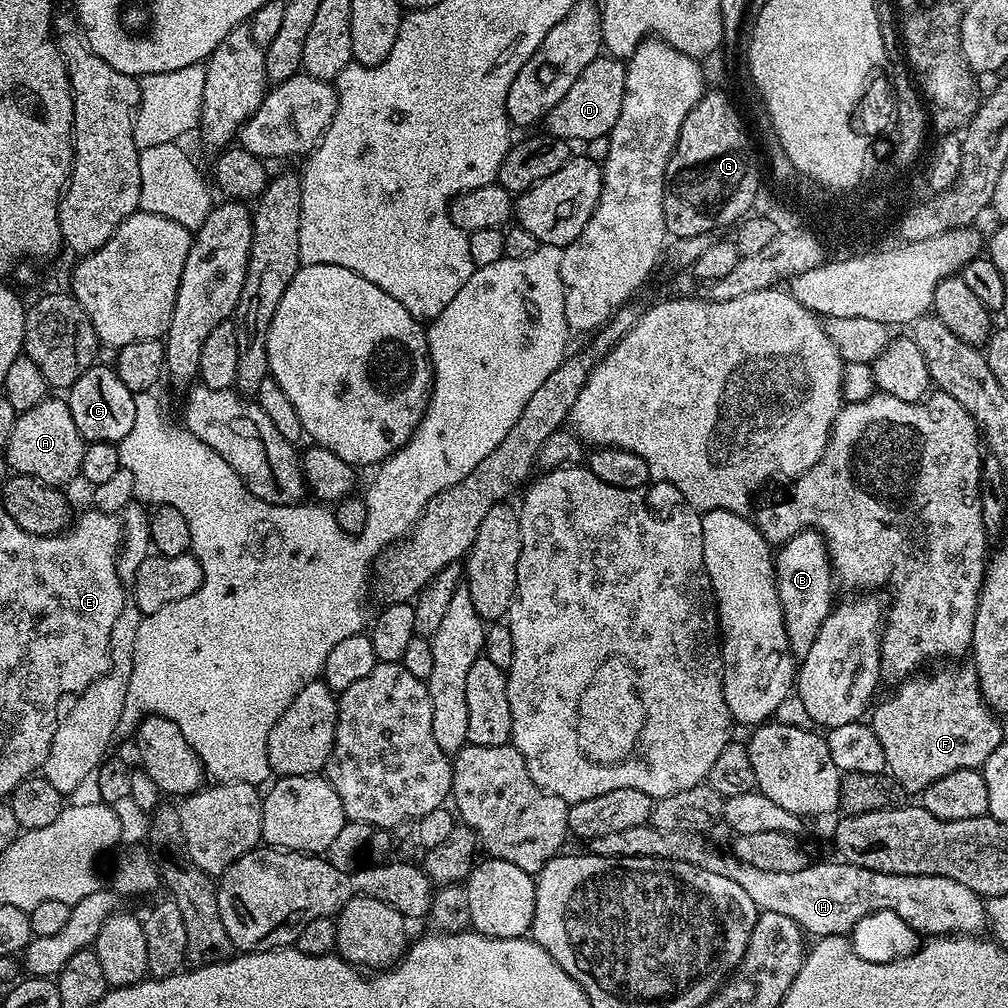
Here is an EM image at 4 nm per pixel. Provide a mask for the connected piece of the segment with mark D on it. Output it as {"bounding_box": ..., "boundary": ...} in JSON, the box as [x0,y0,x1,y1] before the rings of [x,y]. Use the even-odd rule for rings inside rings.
{"bounding_box":[546,54,628,142],"boundary":[[[601,54],[596,57],[582,74],[578,74],[578,82],[570,86],[566,98],[550,110],[546,117],[547,135],[557,136],[559,140],[569,142],[587,142],[599,136],[608,136],[622,114],[622,98],[626,94],[626,74],[628,69],[623,59],[611,54]]]}

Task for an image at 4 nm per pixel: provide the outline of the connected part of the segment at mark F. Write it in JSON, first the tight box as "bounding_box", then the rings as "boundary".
{"bounding_box":[870,667,1005,794],"boundary":[[[967,667],[956,668],[953,672],[932,672],[929,676],[922,674],[909,678],[897,687],[900,689],[893,696],[886,697],[880,705],[877,703],[871,709],[870,723],[874,734],[878,734],[878,742],[882,742],[887,771],[905,793],[919,794],[938,778],[954,774],[954,770],[983,769],[986,758],[990,758],[990,754],[994,754],[994,750],[1005,743],[1001,717],[982,698],[975,667]]]}

